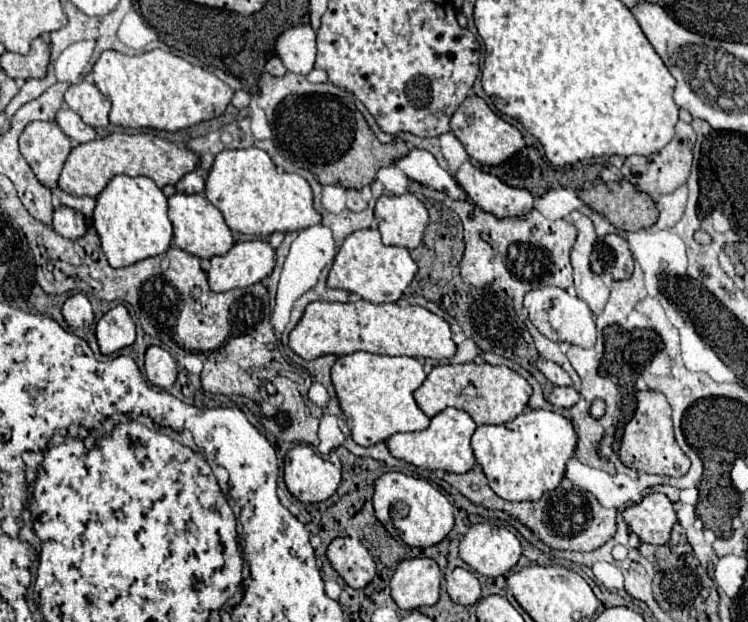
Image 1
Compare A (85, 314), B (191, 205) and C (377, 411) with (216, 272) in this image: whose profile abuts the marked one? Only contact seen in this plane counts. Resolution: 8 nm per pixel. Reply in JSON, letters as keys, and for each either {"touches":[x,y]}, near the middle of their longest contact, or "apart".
{"A":"apart","B":{"touches":[225,253]},"C":"apart"}

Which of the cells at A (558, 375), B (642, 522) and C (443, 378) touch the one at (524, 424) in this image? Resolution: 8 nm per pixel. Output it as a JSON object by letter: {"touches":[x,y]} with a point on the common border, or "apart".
{"A":"apart","B":"apart","C":{"touches":[504,422]}}

